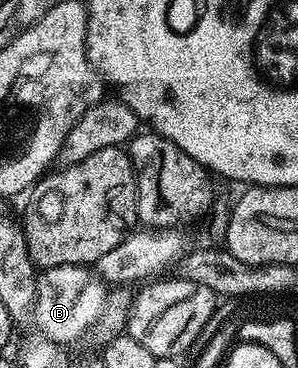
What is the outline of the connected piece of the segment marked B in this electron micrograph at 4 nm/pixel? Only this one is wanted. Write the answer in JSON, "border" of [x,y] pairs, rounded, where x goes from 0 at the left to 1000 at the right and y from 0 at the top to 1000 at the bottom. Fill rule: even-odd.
{"border":[[[205,717],[148,728],[124,747],[124,802],[107,875],[148,924],[232,938],[252,929],[299,886],[329,875],[356,829],[359,785],[346,764],[289,723]]]}

